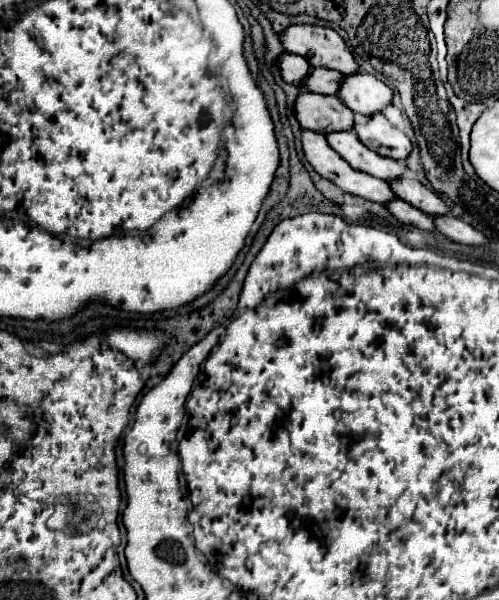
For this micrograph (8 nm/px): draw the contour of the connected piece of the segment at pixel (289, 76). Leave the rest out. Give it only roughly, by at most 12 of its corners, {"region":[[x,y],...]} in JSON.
{"region":[[286,53],[278,61],[282,77],[302,87],[312,67],[304,57]]}

